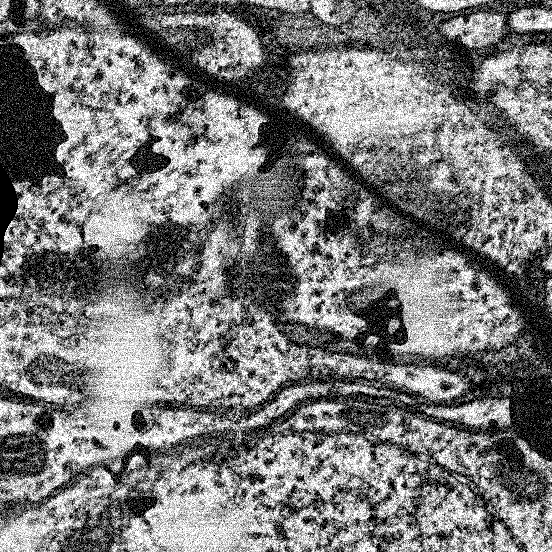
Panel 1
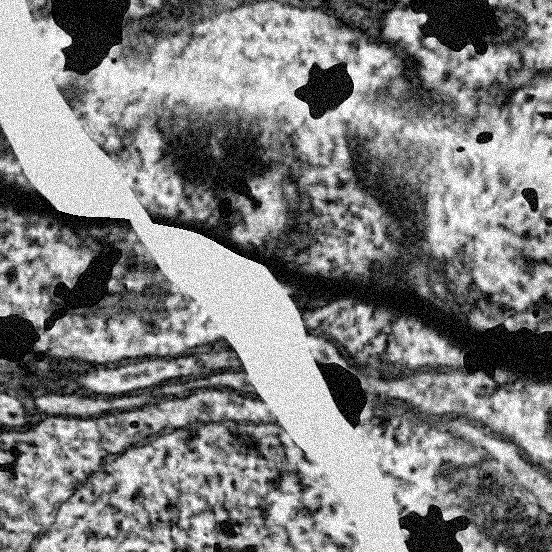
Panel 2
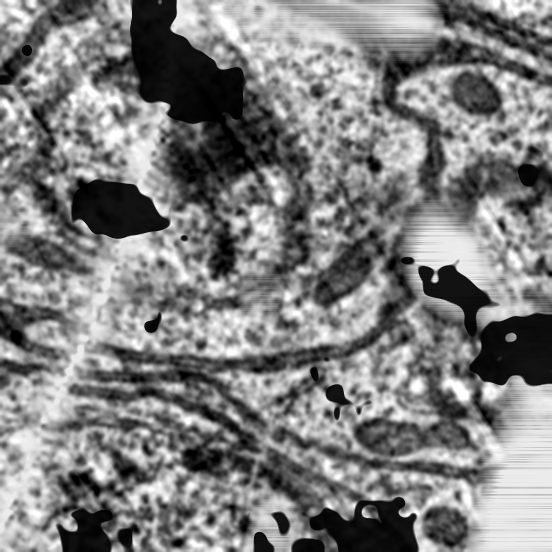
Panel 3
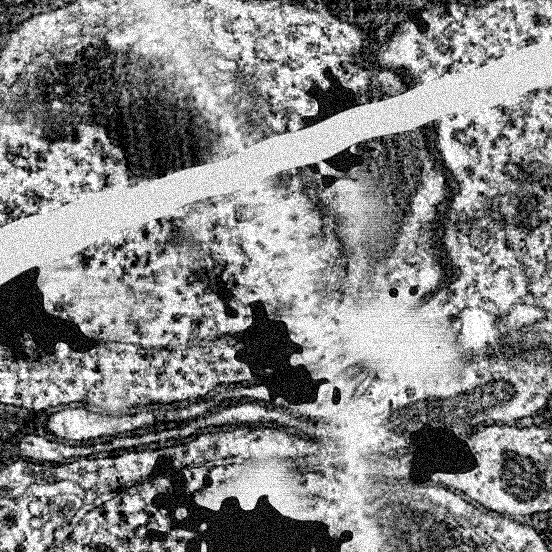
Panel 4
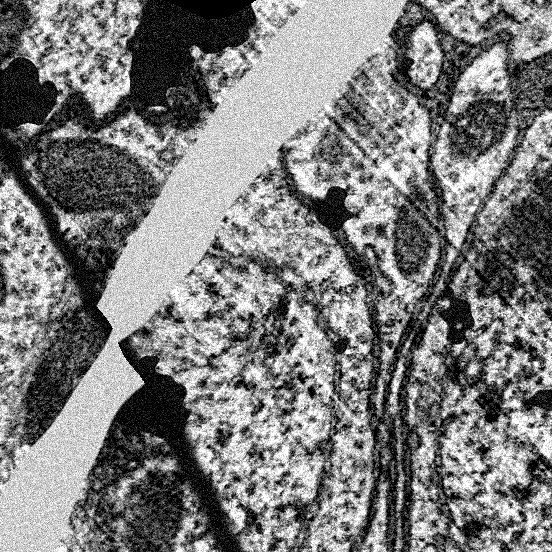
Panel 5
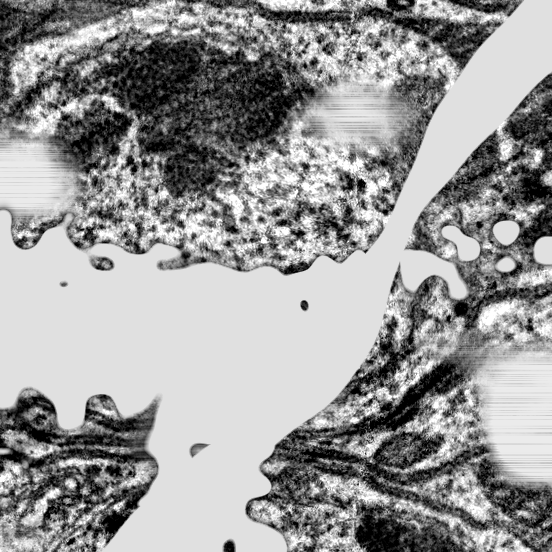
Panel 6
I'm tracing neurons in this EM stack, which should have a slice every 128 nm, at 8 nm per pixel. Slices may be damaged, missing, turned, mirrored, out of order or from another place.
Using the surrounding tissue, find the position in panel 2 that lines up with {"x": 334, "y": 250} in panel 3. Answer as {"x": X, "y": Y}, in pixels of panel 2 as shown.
{"x": 378, "y": 232}

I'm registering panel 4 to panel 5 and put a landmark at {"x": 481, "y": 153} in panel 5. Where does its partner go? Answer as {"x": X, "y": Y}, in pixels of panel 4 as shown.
{"x": 487, "y": 475}

